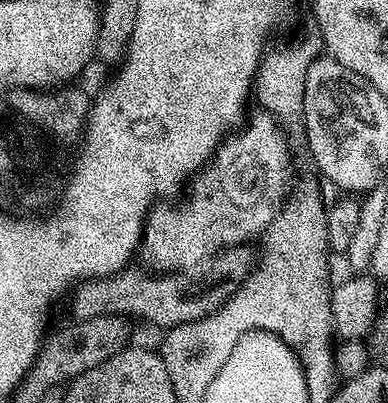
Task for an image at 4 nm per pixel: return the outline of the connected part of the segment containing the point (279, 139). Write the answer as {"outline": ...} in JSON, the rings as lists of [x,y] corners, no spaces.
{"outline":[[[257,110],[257,113],[252,116],[253,113],[244,126],[222,140],[217,151],[209,159],[209,163],[192,177],[188,185],[189,200],[183,201],[182,204],[161,202],[149,209],[139,247],[139,260],[141,256],[140,263],[146,269],[157,274],[181,274],[186,270],[196,269],[227,248],[245,246],[253,242],[249,240],[255,238],[257,240],[270,222],[277,217],[291,188],[289,144],[285,141],[287,132],[274,116],[270,116],[264,110]]]}

